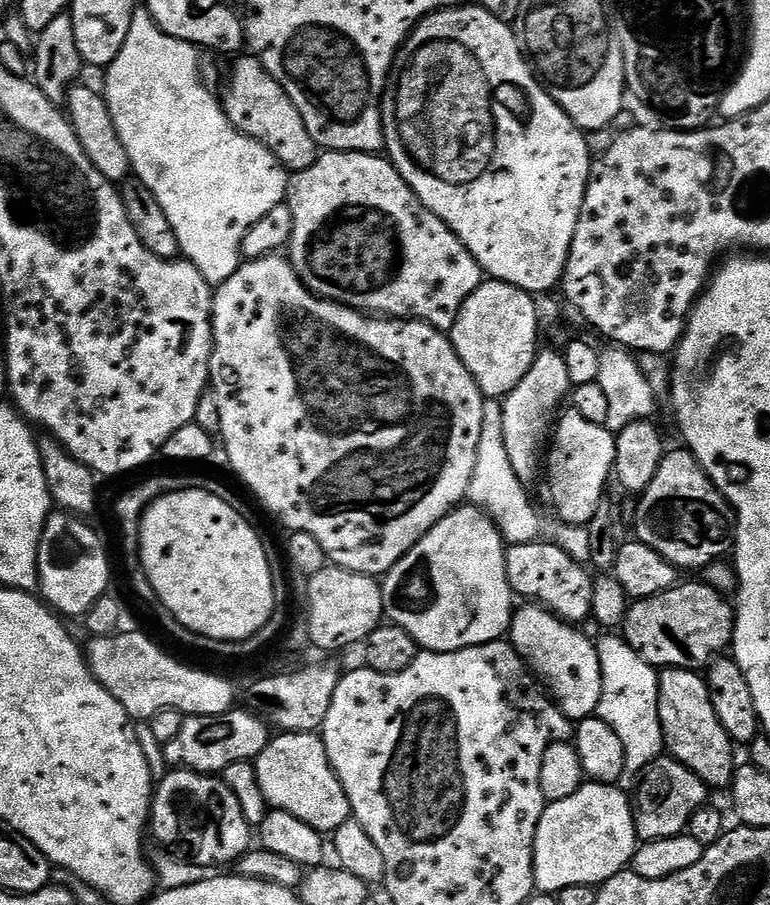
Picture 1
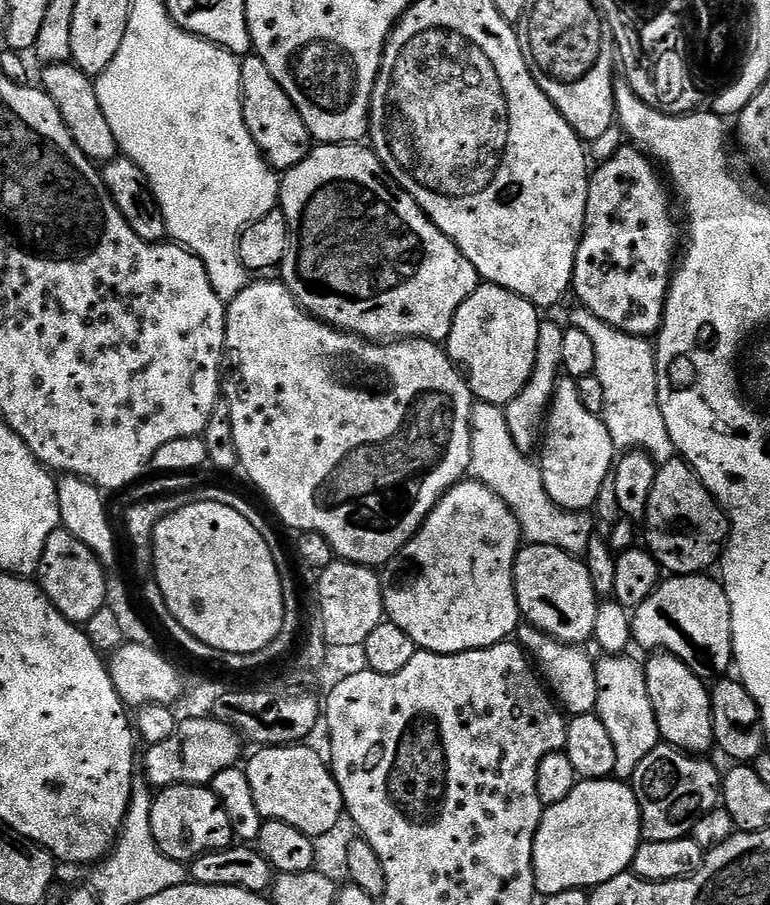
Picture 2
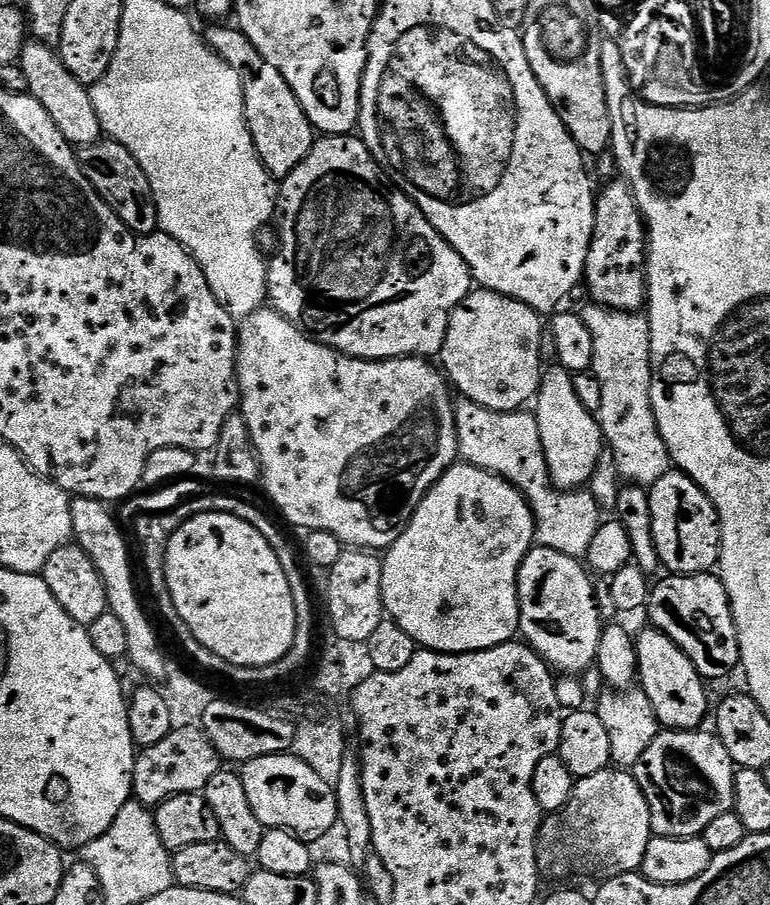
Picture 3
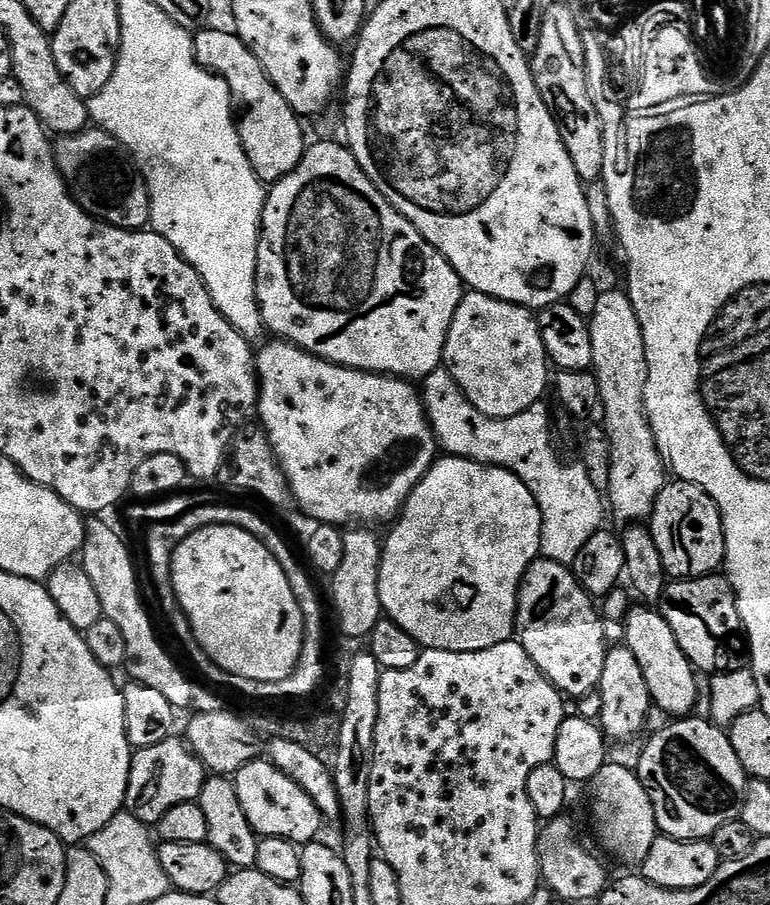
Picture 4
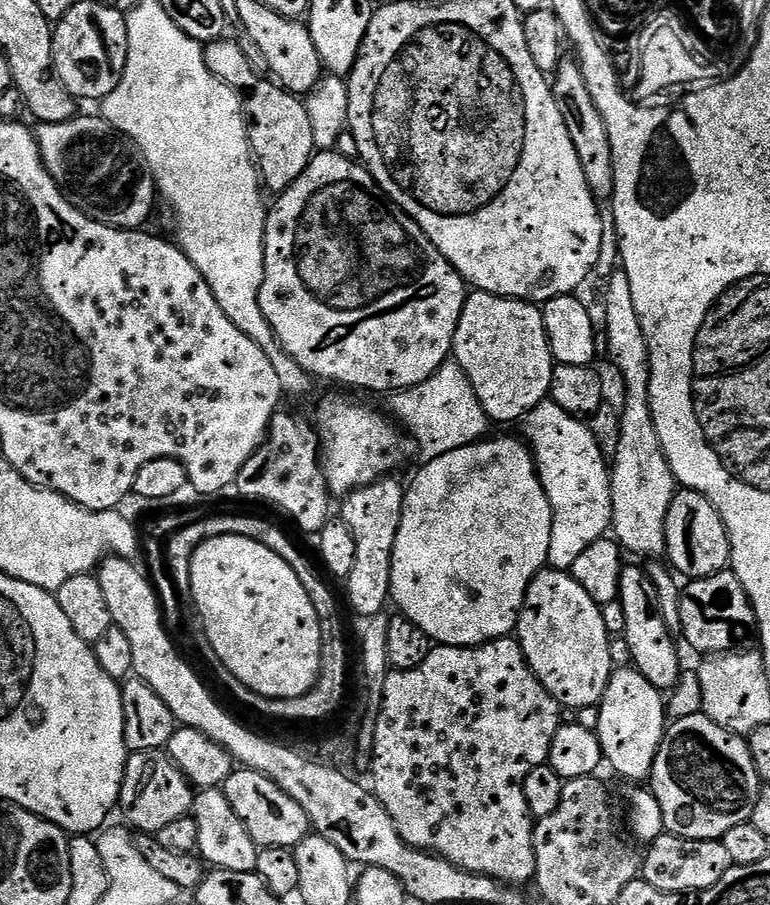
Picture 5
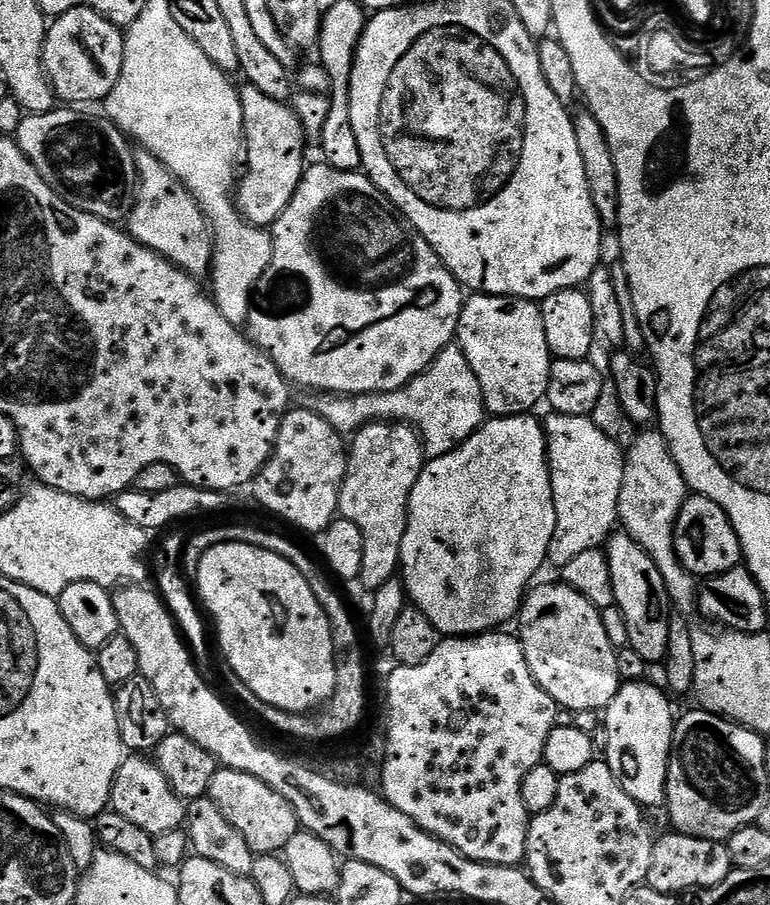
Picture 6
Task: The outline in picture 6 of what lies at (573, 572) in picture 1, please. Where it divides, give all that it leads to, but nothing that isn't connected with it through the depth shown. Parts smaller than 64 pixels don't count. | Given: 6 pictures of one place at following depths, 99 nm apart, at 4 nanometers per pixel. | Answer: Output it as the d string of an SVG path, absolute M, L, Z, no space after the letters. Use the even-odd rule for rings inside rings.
M563 582L544 584L541 588L533 587L524 597L524 603L518 613L518 639L524 648L526 662L542 690L554 698L561 709L569 708L572 712L603 713L614 702L622 683L618 674L617 648L606 638L606 626L601 609L595 608L582 594Z

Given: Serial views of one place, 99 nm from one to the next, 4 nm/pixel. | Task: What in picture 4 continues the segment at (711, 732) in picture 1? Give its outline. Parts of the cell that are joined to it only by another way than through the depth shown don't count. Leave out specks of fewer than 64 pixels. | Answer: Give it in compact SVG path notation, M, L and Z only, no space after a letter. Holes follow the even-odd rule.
M636 606L629 607L628 616L623 621L625 628L625 640L624 644L630 651L634 654L634 658L638 658L638 666L642 666L642 674L646 678L646 686L650 690L650 698L652 699L653 705L659 711L665 712L670 718L688 718L693 715L692 712L696 708L696 679L698 679L698 673L695 668L693 668L691 662L686 658L686 654L682 654L682 646L678 646L678 638L674 638L674 630L670 630L670 622L666 622L663 612L657 610L652 606L644 606L648 608L636 608Z

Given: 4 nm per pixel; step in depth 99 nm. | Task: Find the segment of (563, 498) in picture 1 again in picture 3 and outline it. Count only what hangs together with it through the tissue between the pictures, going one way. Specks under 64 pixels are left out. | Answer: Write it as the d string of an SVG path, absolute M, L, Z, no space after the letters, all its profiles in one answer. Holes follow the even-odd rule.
M551 365L541 373L540 388L534 401L534 415L539 424L543 454L552 487L560 491L577 491L592 479L598 458L605 451L599 419L586 410L574 391L573 373L560 365Z

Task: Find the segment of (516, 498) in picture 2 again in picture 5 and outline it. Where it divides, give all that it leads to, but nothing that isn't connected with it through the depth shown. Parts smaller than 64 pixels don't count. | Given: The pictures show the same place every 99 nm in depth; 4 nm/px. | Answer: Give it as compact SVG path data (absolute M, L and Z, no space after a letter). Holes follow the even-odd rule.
M454 362L444 363L438 371L430 374L430 378L426 378L426 382L418 382L418 386L410 386L400 392L391 393L387 400L387 411L394 417L395 423L407 433L410 440L412 435L413 442L420 447L421 461L442 458L442 454L450 454L450 450L462 450L462 446L476 444L489 435L490 421L482 410L482 402L478 402L478 394L474 394L474 386L470 378L466 378L462 366ZM550 398L528 412L522 427L523 439L527 447L532 449L532 459L536 461L542 490L546 490L546 498L550 498L552 533L547 567L558 572L568 572L593 542L609 535L612 526L610 464L598 442L594 442L594 434L587 423L579 416L566 414L566 410L562 410L562 406Z

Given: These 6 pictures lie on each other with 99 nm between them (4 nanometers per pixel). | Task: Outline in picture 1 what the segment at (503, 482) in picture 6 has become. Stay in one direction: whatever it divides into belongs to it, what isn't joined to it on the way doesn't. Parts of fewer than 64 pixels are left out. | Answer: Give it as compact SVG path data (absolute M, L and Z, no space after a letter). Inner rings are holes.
M457 506L434 525L396 565L385 572L380 589L385 617L414 637L421 649L453 652L499 640L511 629L514 593L506 574L506 545L495 522L481 508Z

